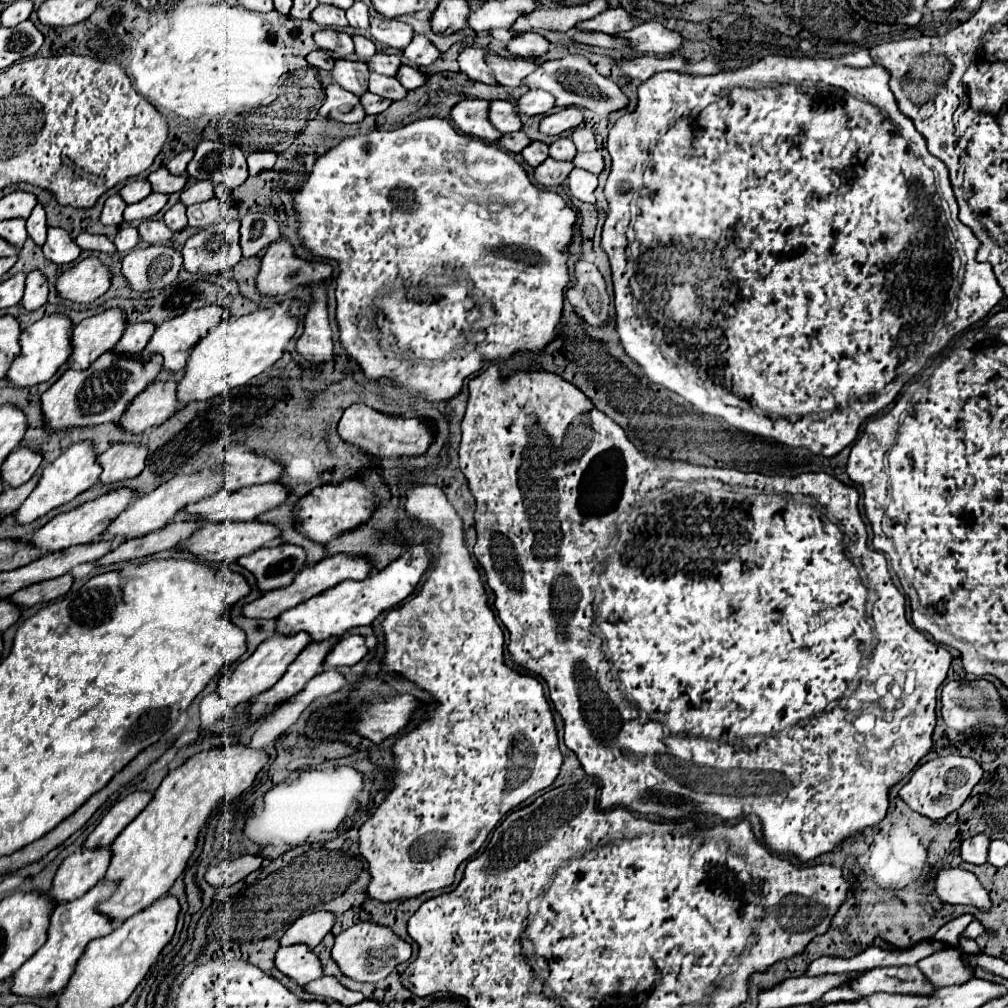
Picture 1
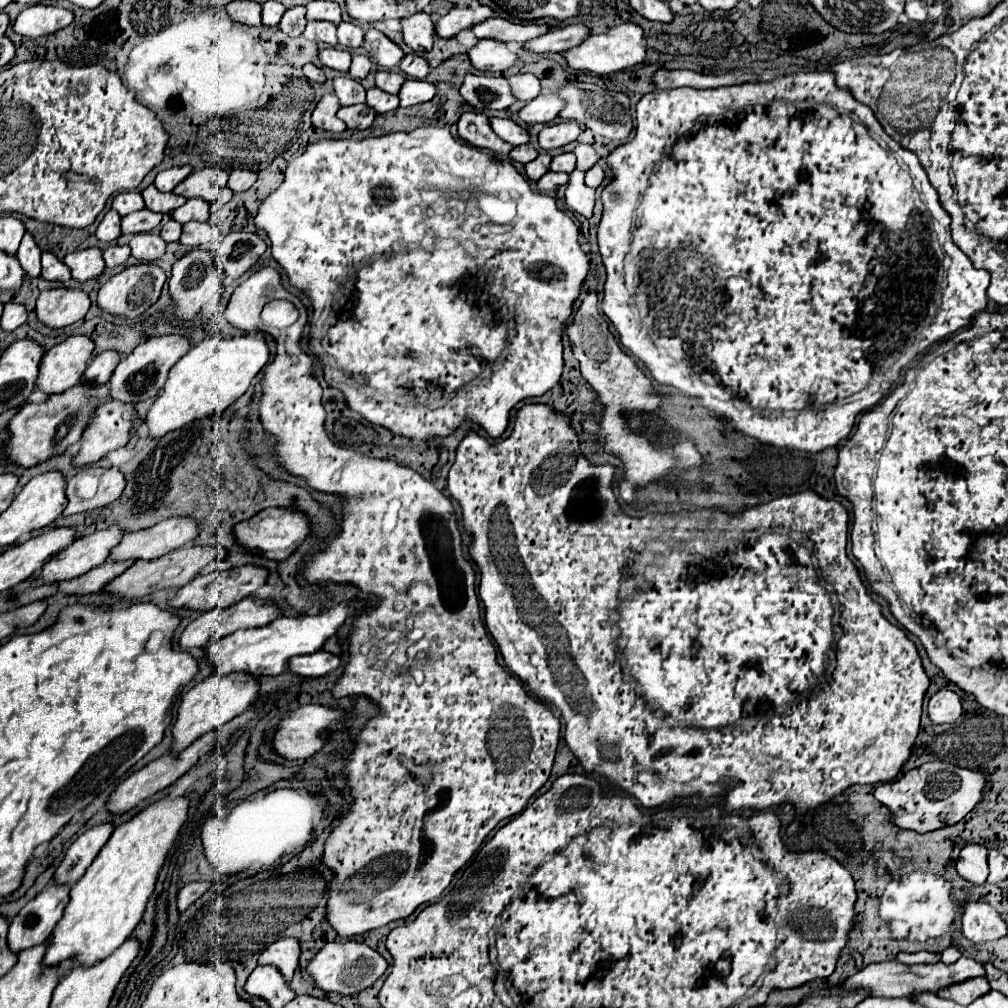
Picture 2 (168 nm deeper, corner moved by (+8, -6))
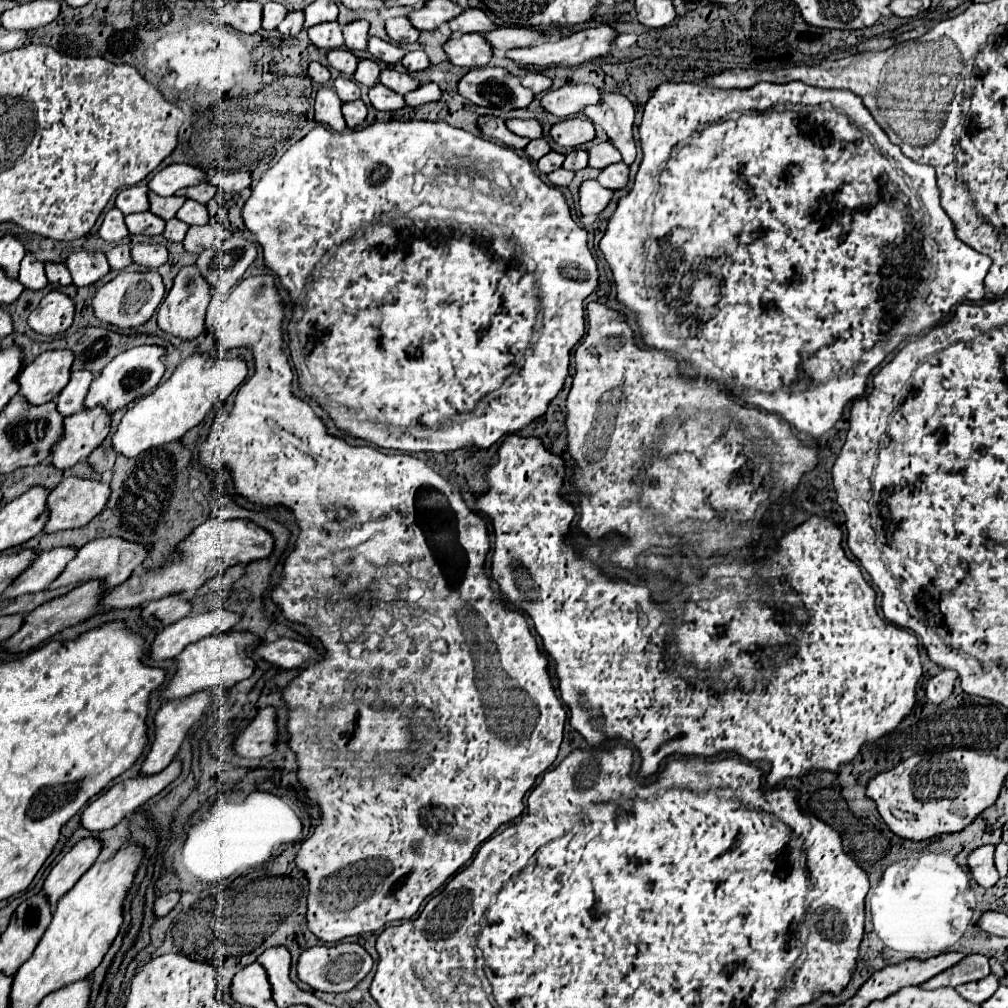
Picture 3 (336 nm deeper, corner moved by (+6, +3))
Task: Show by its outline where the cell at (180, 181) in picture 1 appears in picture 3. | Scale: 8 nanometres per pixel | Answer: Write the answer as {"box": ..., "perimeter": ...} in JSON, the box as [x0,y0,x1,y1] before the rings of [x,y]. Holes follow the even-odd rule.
{"box":[150,192,186,220],"perimeter":[[[150,192],[150,212],[164,218],[164,220],[172,220],[178,212],[178,208],[184,204],[186,200],[182,200],[180,196],[170,196],[170,198],[162,198],[154,192]]]}

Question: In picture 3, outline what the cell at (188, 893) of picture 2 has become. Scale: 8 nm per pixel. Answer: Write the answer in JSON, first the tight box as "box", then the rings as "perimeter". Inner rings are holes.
{"box":[154,892,182,918],"perimeter":[[[168,892],[168,894],[160,896],[160,898],[156,898],[154,900],[154,916],[156,918],[166,916],[176,906],[176,902],[180,900],[180,896],[182,896],[182,892]]]}

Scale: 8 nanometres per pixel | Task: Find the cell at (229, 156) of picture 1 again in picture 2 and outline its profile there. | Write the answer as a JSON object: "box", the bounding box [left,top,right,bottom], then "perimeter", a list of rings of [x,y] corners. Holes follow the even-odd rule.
{"box":[174,167,228,203],"perimeter":[[[202,167],[202,169],[194,169],[180,185],[176,185],[174,193],[182,195],[186,199],[190,197],[202,197],[208,203],[216,201],[222,187],[226,187],[228,183],[228,173],[220,167]]]}

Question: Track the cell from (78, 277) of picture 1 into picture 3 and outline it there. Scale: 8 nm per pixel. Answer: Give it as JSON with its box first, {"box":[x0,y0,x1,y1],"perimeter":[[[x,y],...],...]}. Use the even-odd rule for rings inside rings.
{"box":[28,292,74,336],"perimeter":[[[50,292],[28,316],[28,326],[36,334],[56,336],[70,328],[72,318],[74,318],[74,302],[62,292]]]}

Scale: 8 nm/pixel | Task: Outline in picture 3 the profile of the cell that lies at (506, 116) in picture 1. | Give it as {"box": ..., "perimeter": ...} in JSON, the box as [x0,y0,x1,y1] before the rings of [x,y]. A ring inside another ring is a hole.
{"box":[506,120,542,140],"perimeter":[[[506,120],[506,126],[516,136],[524,136],[524,138],[530,138],[530,140],[542,138],[542,126],[540,126],[538,120]]]}

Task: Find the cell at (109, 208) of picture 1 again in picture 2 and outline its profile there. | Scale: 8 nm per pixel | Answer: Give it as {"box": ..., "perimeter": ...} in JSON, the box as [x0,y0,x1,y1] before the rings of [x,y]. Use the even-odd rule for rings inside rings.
{"box":[96,209,122,241],"perimeter":[[[110,209],[104,215],[104,219],[100,221],[100,225],[96,229],[96,237],[100,241],[114,241],[116,237],[120,237],[120,233],[122,233],[120,231],[120,215],[114,209]]]}

